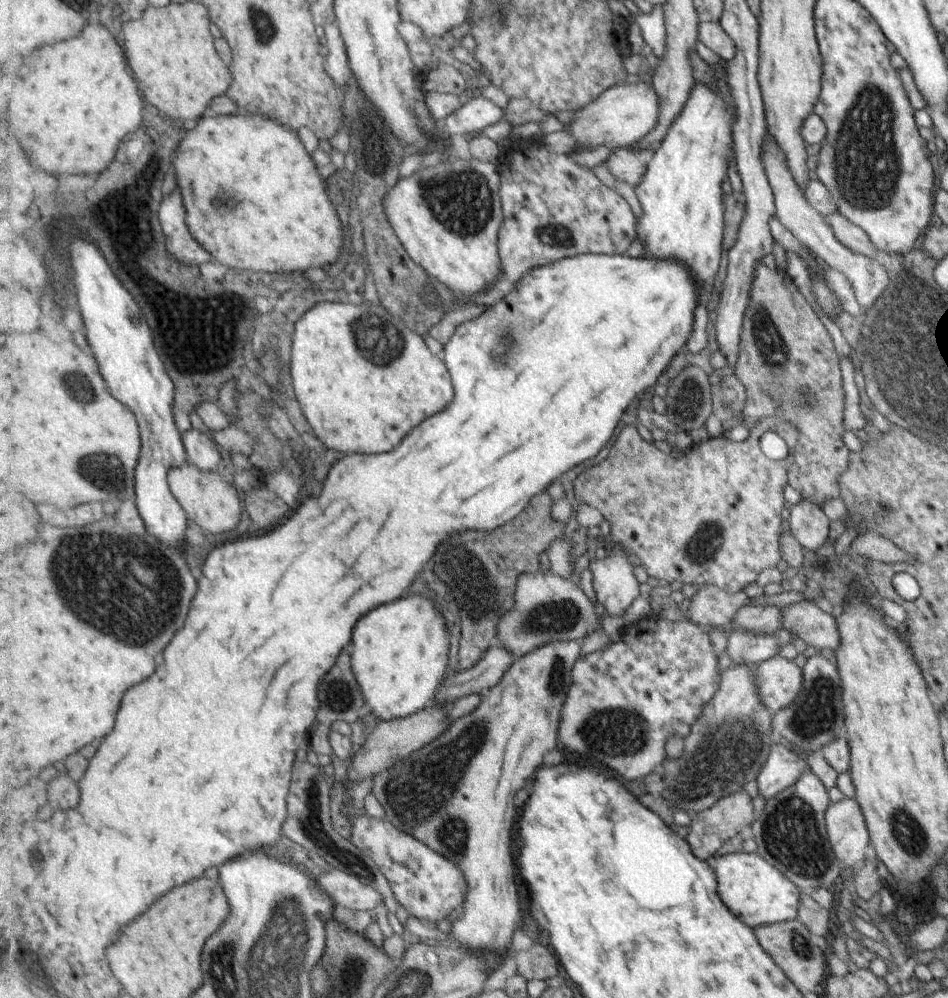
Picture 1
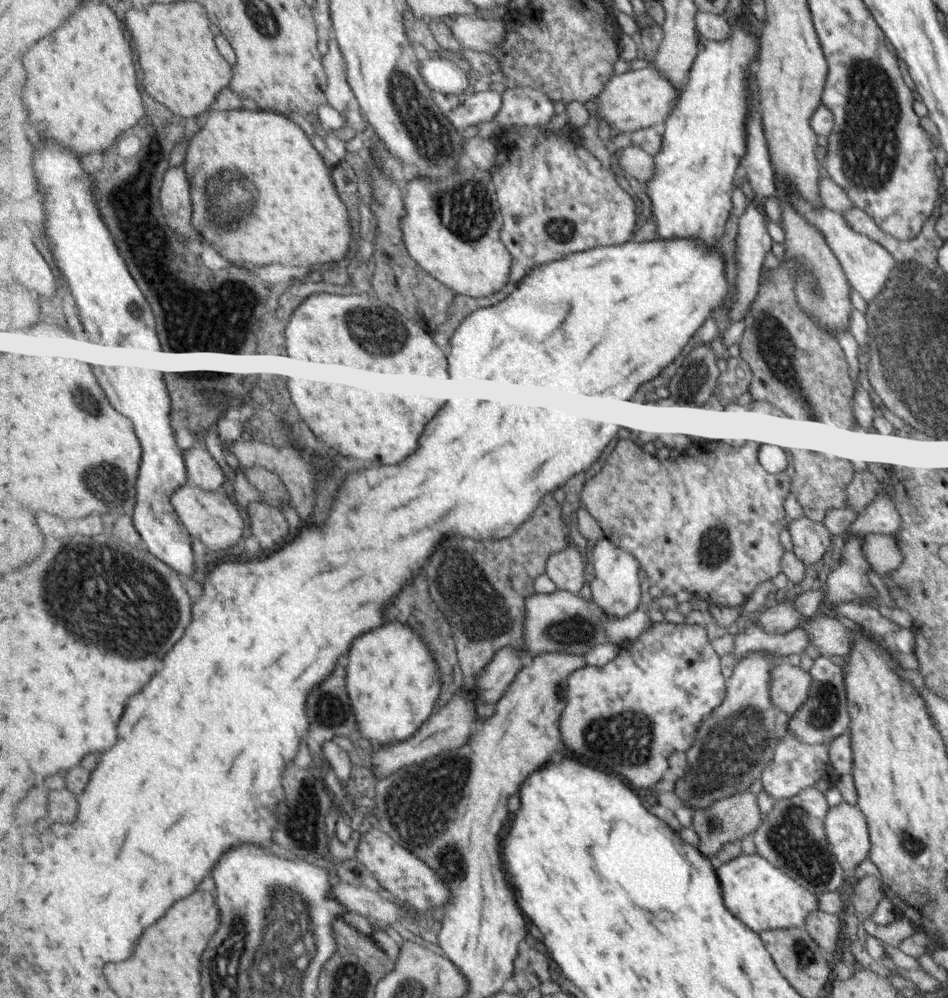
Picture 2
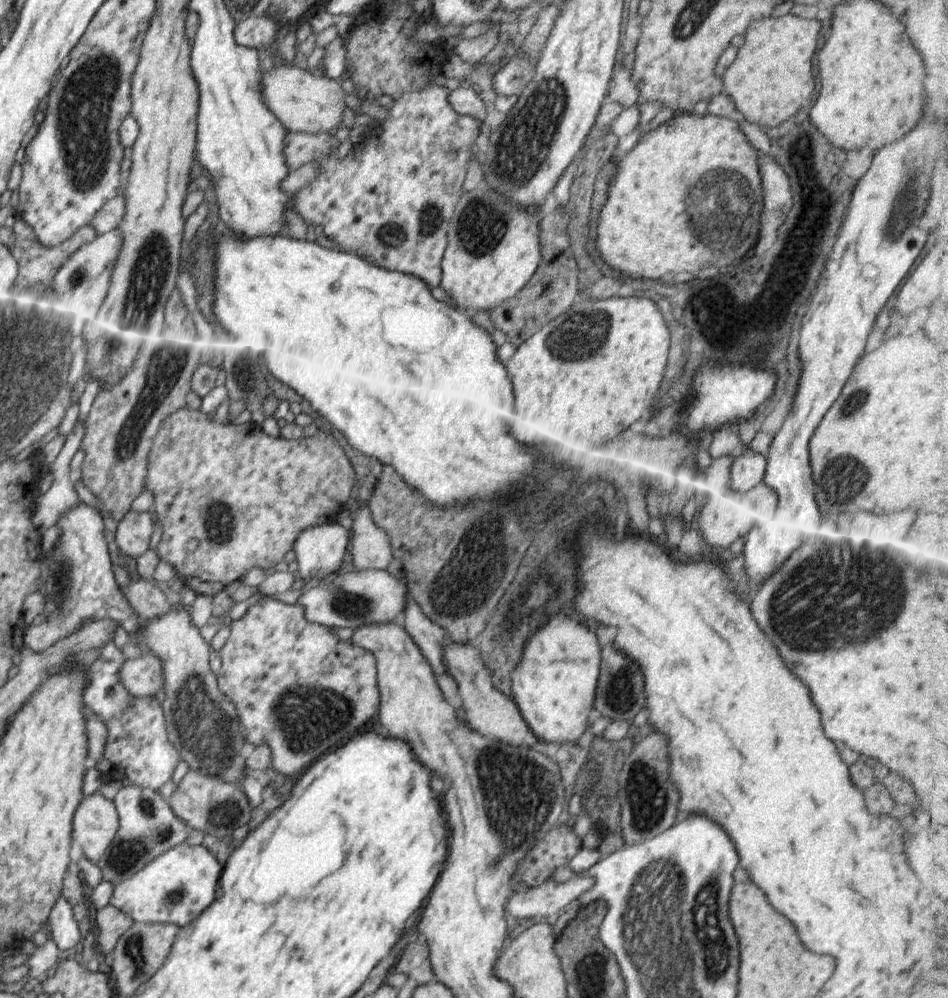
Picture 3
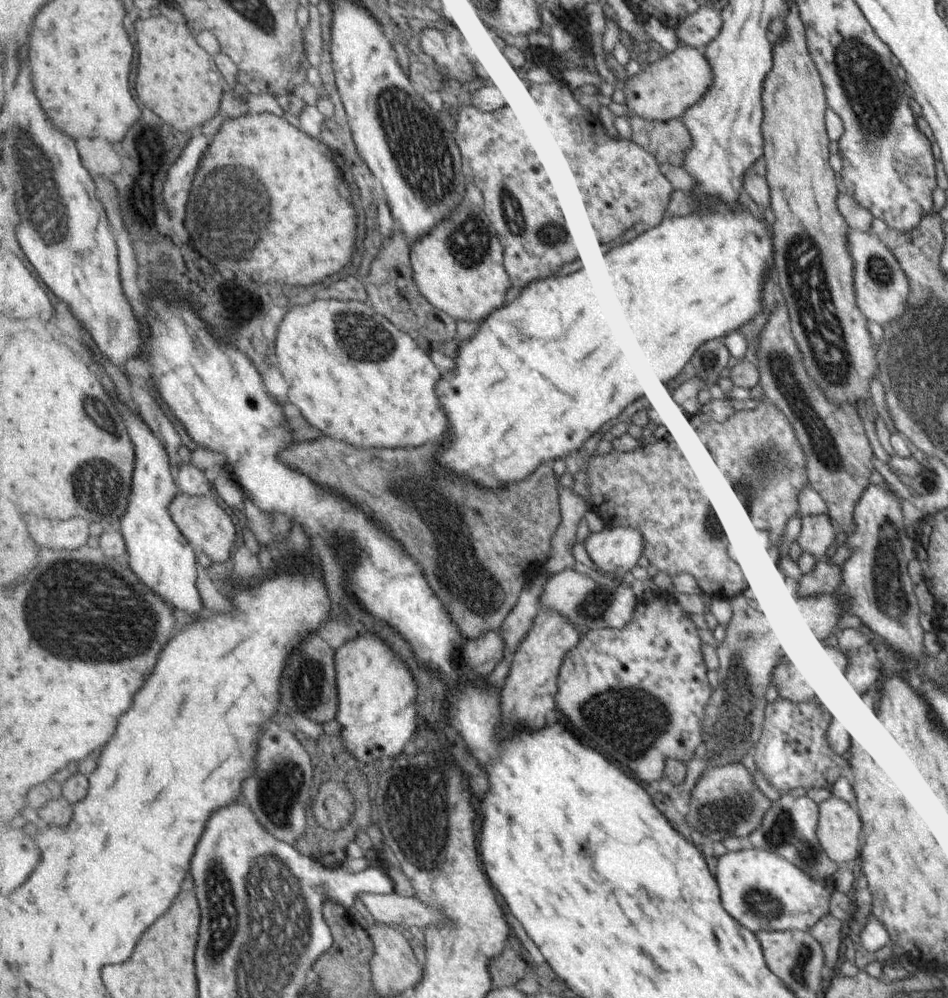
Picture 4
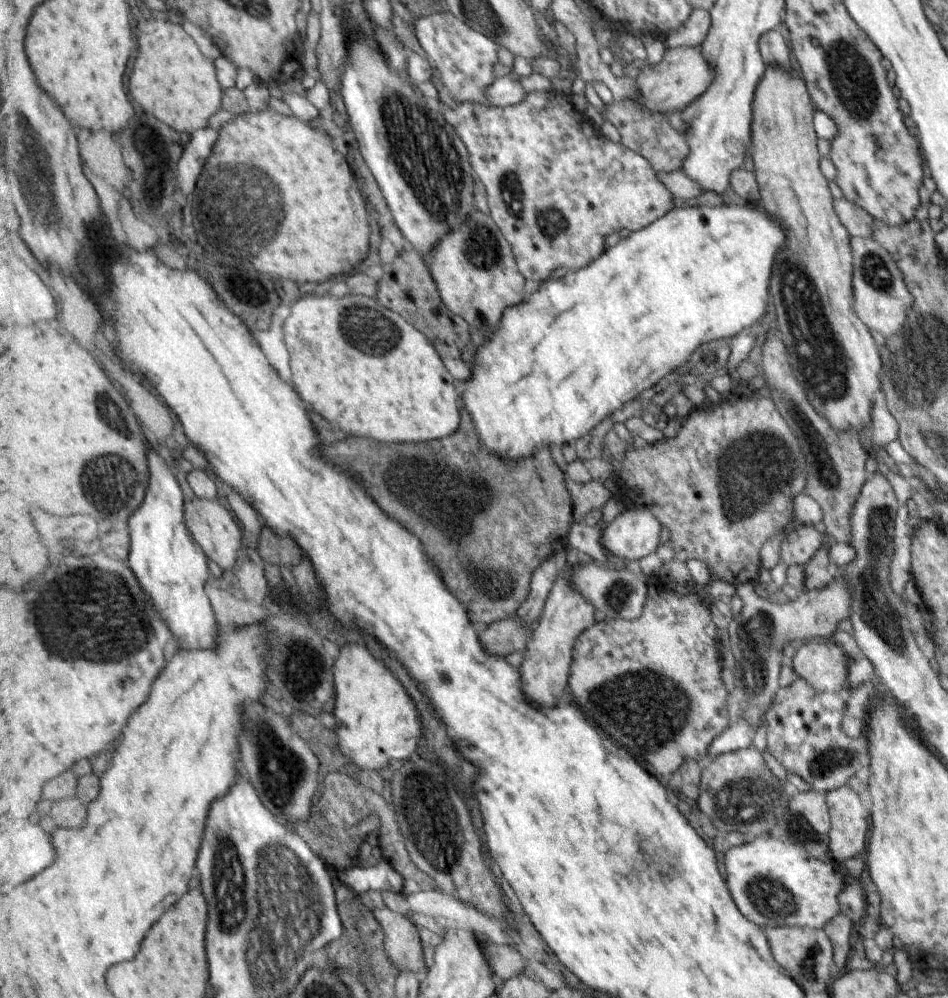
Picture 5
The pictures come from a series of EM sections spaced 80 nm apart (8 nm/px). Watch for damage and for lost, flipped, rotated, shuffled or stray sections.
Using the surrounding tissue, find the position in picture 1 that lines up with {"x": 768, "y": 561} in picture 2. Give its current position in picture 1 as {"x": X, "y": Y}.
{"x": 769, "y": 550}

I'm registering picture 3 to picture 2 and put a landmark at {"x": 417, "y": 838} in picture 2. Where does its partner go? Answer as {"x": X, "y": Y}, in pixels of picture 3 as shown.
{"x": 524, "y": 826}

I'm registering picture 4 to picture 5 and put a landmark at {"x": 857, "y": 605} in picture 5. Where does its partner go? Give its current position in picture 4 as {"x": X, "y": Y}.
{"x": 870, "y": 598}

